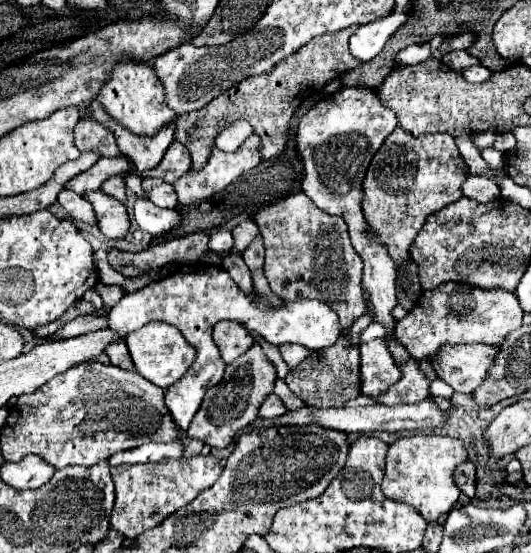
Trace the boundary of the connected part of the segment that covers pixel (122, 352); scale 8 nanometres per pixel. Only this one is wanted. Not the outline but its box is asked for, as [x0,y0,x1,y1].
[106,342,134,370]

